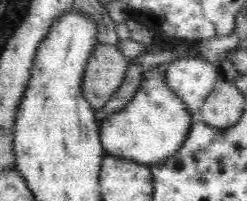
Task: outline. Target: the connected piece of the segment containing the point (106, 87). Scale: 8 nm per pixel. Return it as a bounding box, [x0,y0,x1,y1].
[82,46,130,109]

